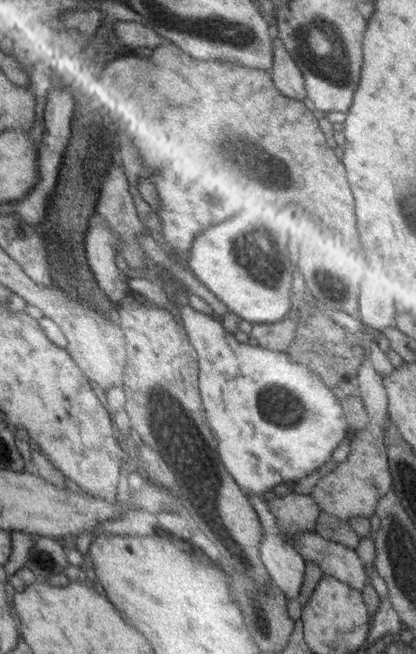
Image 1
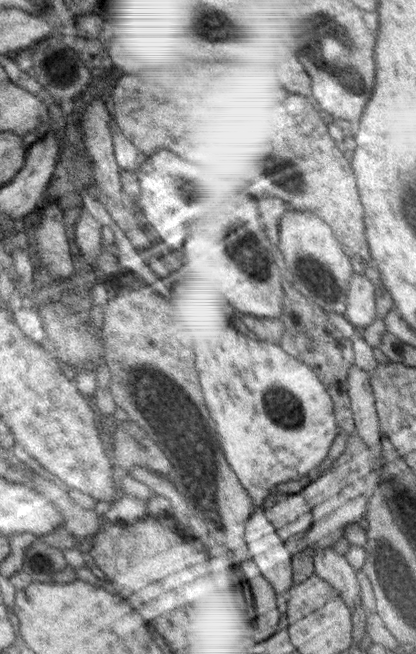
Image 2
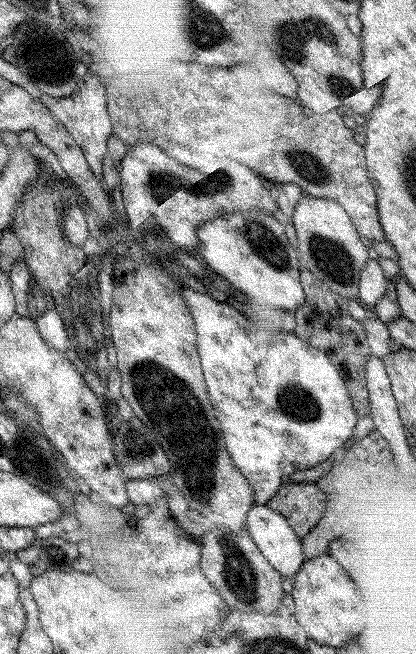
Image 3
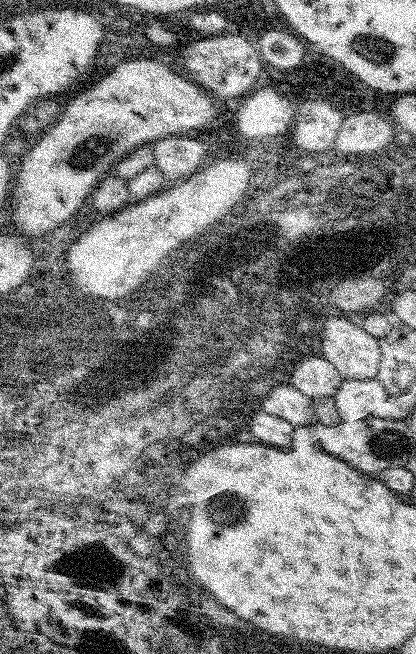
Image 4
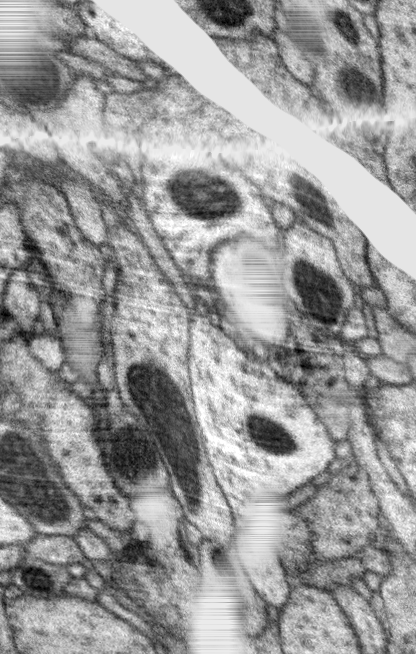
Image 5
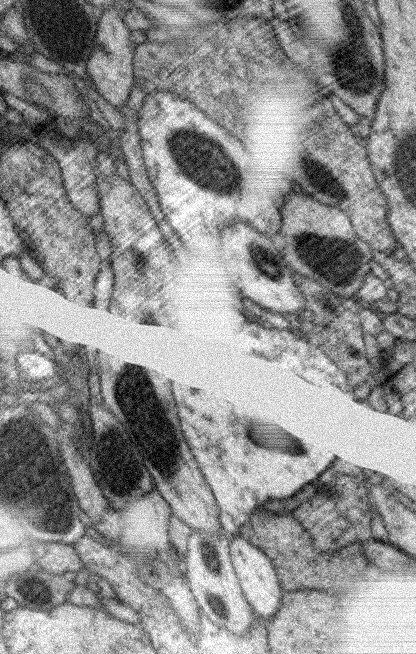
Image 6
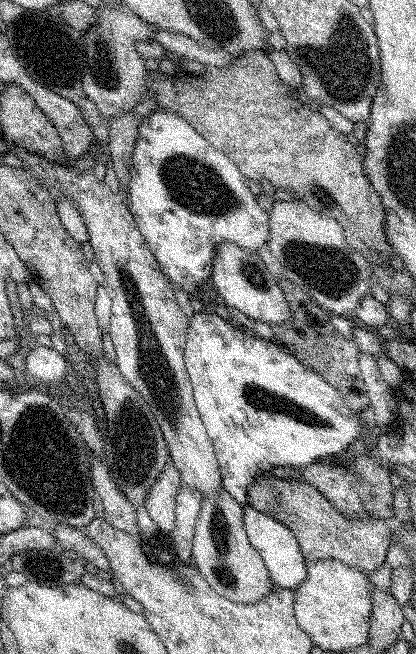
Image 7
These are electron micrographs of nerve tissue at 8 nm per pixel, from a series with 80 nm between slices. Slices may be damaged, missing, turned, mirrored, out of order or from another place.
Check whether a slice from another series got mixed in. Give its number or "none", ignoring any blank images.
4

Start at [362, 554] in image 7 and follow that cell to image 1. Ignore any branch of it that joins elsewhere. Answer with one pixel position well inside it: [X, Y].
[295, 515]

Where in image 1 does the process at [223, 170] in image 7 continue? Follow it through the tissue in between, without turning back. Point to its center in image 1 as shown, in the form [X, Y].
[190, 204]

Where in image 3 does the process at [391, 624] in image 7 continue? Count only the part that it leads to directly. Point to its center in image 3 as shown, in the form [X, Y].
[346, 551]

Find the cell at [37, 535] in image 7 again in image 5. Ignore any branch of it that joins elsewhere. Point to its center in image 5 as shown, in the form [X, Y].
[4, 559]

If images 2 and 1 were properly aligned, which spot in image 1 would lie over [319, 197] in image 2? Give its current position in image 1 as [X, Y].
[316, 194]

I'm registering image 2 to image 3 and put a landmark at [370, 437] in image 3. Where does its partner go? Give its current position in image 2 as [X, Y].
[352, 450]

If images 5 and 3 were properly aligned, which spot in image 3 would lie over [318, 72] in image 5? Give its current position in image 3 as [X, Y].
[299, 82]

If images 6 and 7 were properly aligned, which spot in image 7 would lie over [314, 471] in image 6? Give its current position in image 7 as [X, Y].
[330, 443]

